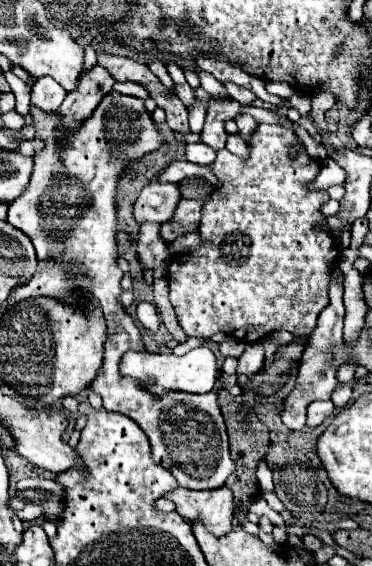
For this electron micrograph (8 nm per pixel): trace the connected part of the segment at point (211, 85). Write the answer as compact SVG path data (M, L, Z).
M201 72L199 78L201 78L201 86L203 86L209 94L215 94L215 96L221 96L221 98L227 98L227 100L231 98L231 96L227 94L225 86L223 86L219 80L207 80L207 78L209 78L207 72Z

